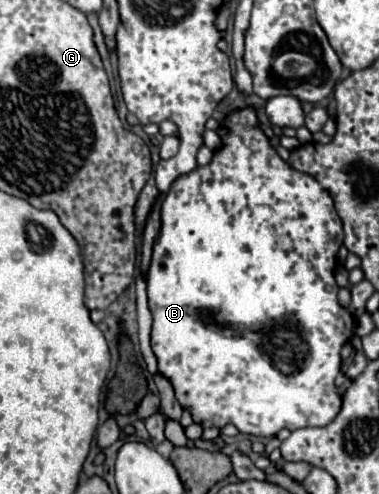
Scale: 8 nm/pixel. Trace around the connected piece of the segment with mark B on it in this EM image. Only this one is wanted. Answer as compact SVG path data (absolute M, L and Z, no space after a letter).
M244 107L228 113L220 121L218 129L222 145L214 151L214 157L208 165L196 167L190 173L180 175L168 189L166 199L160 209L160 235L154 241L154 253L148 269L148 305L152 311L152 351L158 359L158 371L172 383L174 393L182 409L192 413L194 423L208 427L234 425L244 435L256 435L272 439L280 429L300 429L300 427L324 427L340 411L340 393L334 385L336 375L340 373L340 349L354 335L354 321L348 311L338 303L338 285L334 279L336 255L344 241L342 221L336 213L332 195L308 173L292 169L284 163L268 137L260 129L256 109Z

